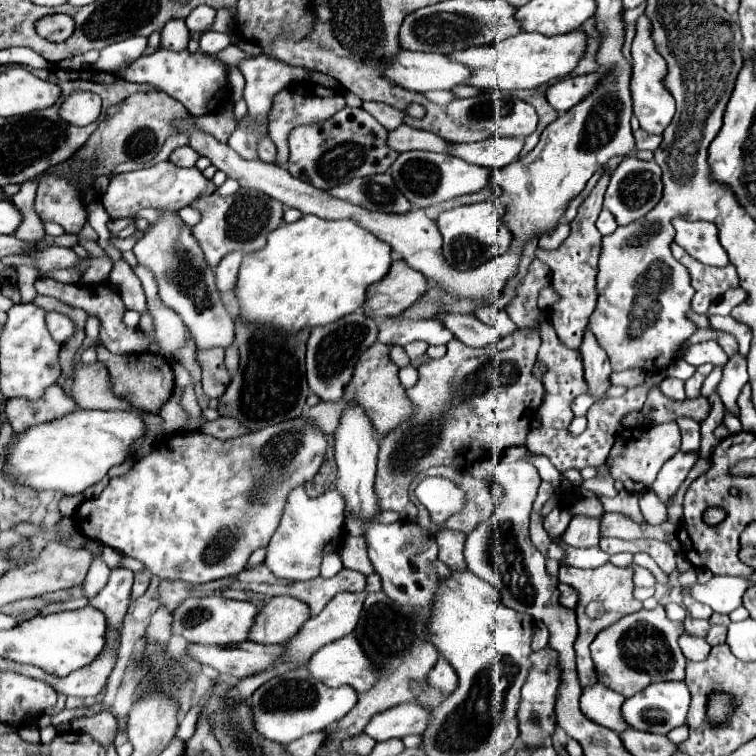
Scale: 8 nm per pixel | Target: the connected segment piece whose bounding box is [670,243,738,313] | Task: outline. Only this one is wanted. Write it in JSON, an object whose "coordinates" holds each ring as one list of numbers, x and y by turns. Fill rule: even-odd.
{"coordinates":[[672,243,672,255,676,261,680,261,690,277,692,277,692,287,694,287,694,297,692,297,692,311,696,313,706,313,708,307,728,289,736,289,738,287,738,275,734,265,726,265,726,267,706,267,704,263,696,261,694,257,690,257,682,247,678,247,676,243]]}

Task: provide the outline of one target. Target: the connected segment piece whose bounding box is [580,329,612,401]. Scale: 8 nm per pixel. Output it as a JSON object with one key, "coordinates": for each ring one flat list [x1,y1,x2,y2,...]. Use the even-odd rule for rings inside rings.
{"coordinates":[[586,329,586,337,582,339,580,353,582,353,582,361,584,361,584,377,588,383,588,393,596,401,602,401,604,391,610,387,608,375,612,373,612,369,610,369,608,357,606,357,606,351,602,351,596,337,588,329]]}

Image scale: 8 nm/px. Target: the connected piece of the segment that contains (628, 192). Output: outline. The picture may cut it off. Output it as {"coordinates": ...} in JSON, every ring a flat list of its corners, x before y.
{"coordinates":[[626,157,614,171,610,185,604,195,604,207,614,215,620,227,634,223,642,215,654,209,654,205,662,197,662,181,660,181,660,167,654,161,640,161]]}

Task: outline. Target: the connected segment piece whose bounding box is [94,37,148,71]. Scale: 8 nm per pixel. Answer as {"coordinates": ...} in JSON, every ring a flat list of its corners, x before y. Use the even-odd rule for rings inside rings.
{"coordinates":[[130,37,114,45,108,45,100,51,100,59,94,63,94,67,100,71,116,71,122,63,132,63,134,59,138,59,146,45,146,37]]}

